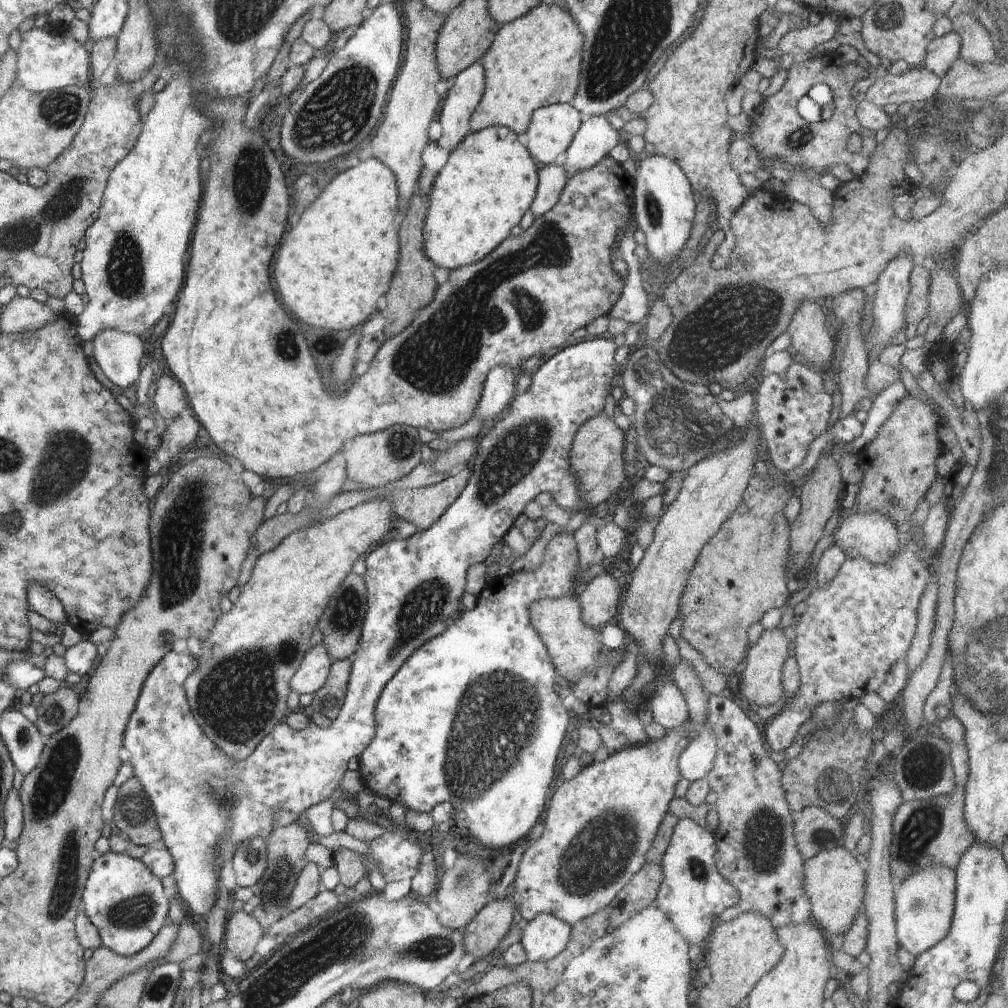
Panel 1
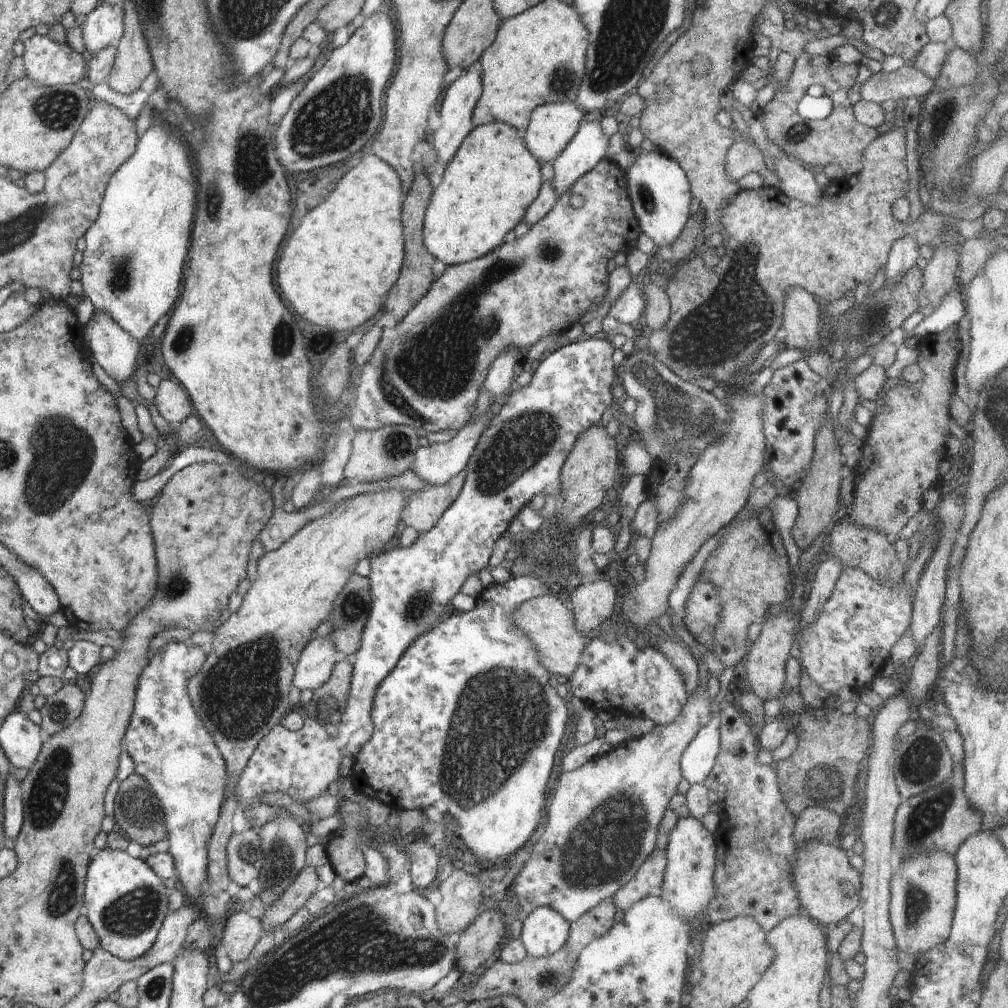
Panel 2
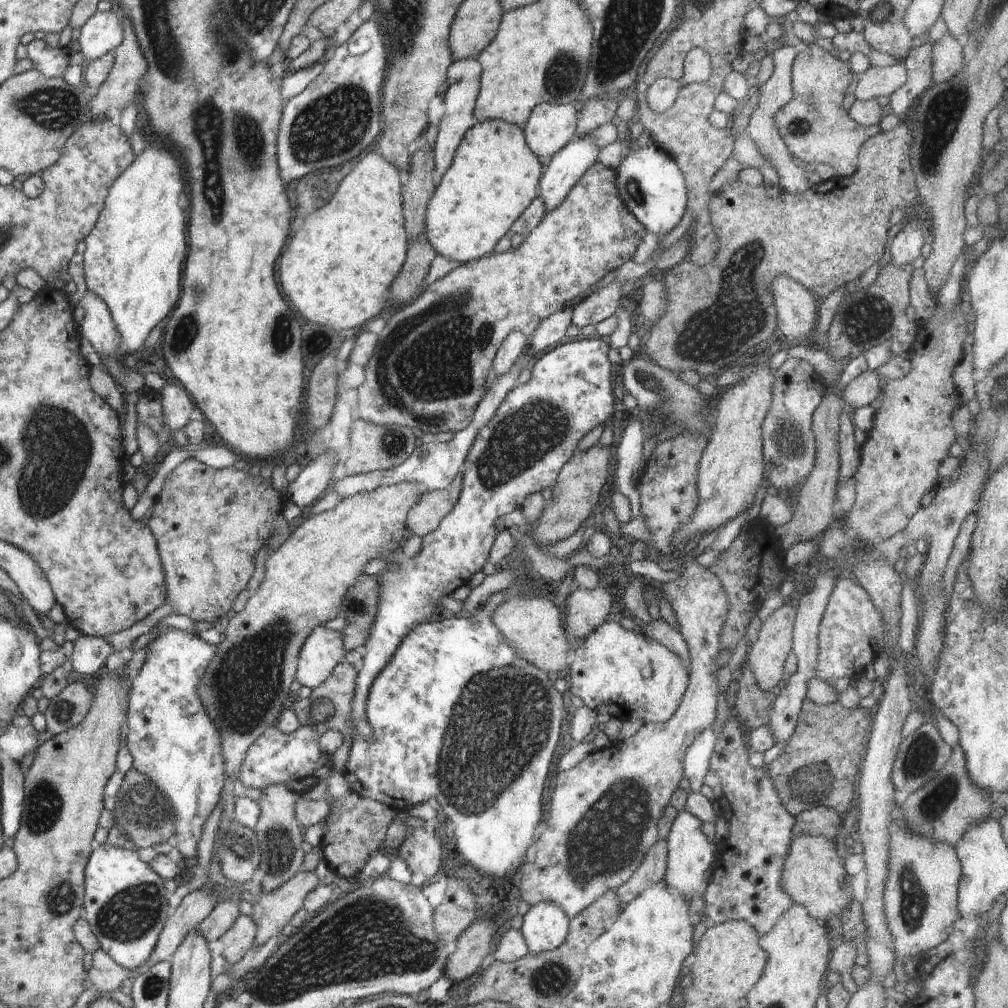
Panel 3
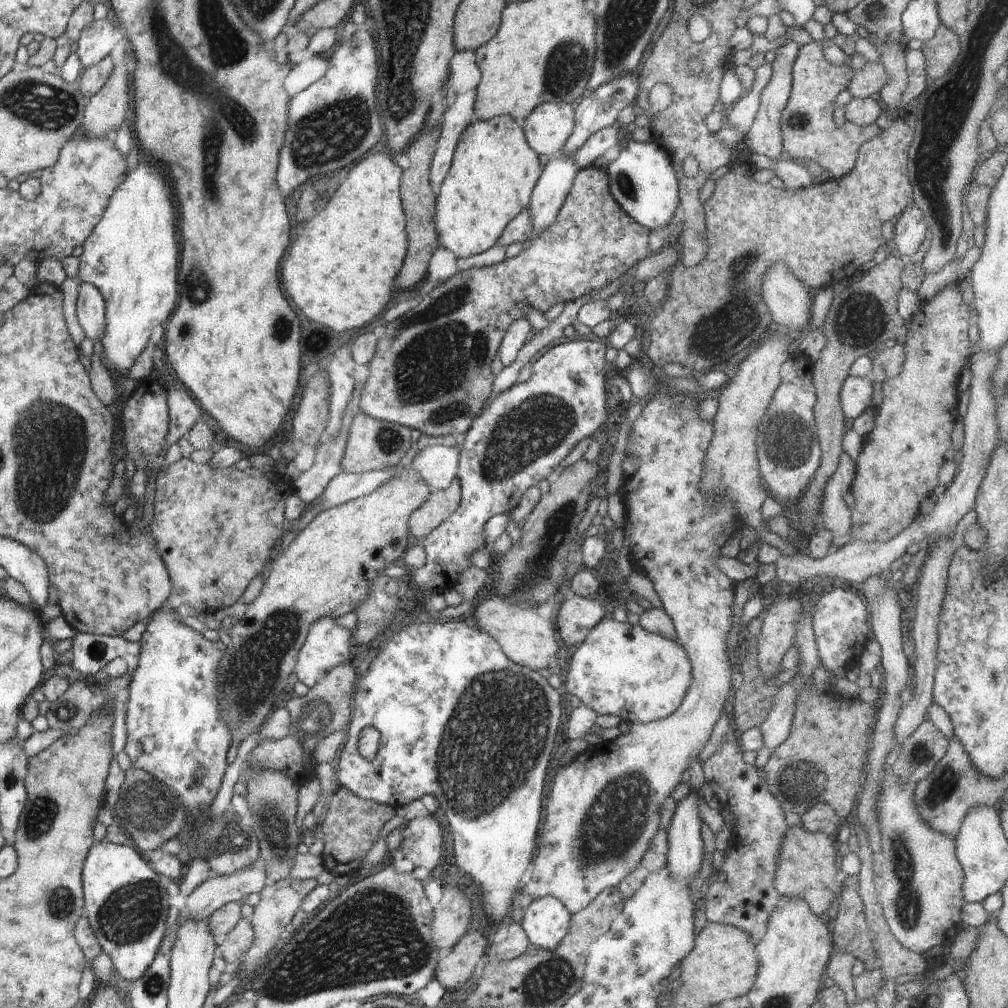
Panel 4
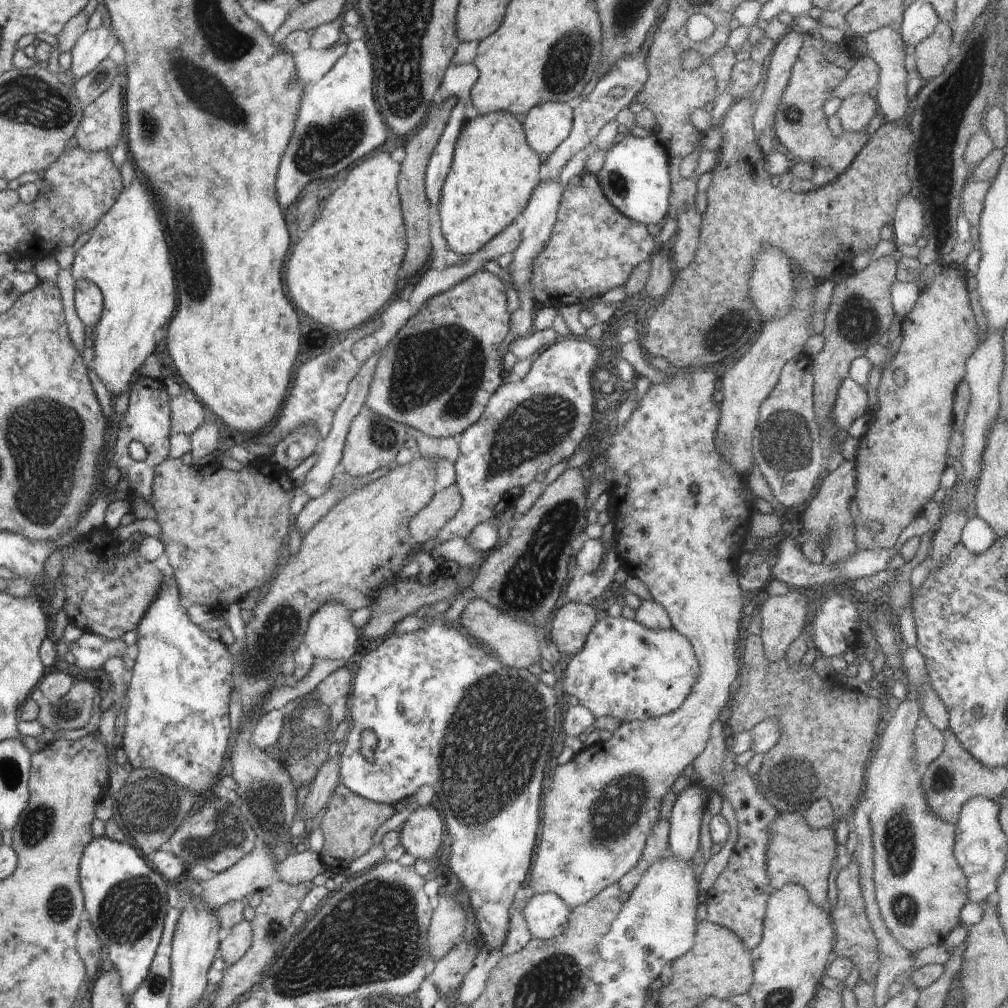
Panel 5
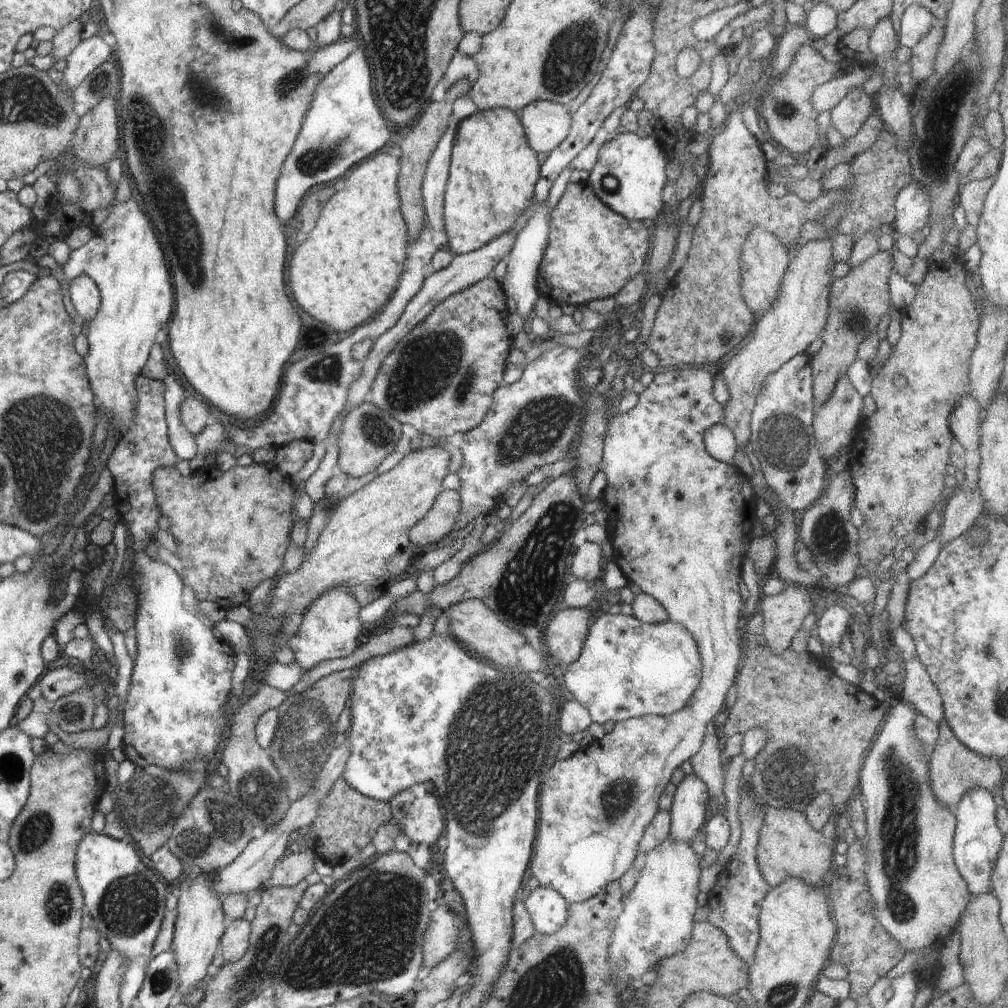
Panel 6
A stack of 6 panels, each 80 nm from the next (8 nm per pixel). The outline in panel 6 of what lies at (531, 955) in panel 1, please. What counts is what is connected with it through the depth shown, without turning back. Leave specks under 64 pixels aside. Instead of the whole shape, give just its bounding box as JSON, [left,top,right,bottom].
[525,886,569,934]

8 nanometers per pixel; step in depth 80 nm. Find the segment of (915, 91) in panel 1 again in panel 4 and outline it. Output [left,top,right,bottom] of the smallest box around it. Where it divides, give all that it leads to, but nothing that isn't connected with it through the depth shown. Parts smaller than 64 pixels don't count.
[847,61,887,99]

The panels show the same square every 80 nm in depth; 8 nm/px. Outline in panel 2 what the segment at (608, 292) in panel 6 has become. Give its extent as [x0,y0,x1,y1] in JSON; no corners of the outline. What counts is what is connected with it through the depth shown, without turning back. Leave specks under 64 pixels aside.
[340,158,641,432]

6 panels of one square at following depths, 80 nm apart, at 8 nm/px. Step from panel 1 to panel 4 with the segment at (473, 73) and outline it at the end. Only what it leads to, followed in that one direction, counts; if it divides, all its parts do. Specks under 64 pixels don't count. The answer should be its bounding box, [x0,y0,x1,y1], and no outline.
[429,90,479,196]

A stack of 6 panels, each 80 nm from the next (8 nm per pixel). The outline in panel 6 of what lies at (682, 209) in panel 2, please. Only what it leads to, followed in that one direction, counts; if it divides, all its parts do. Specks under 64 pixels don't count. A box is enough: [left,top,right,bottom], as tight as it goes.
[587,131,669,225]

